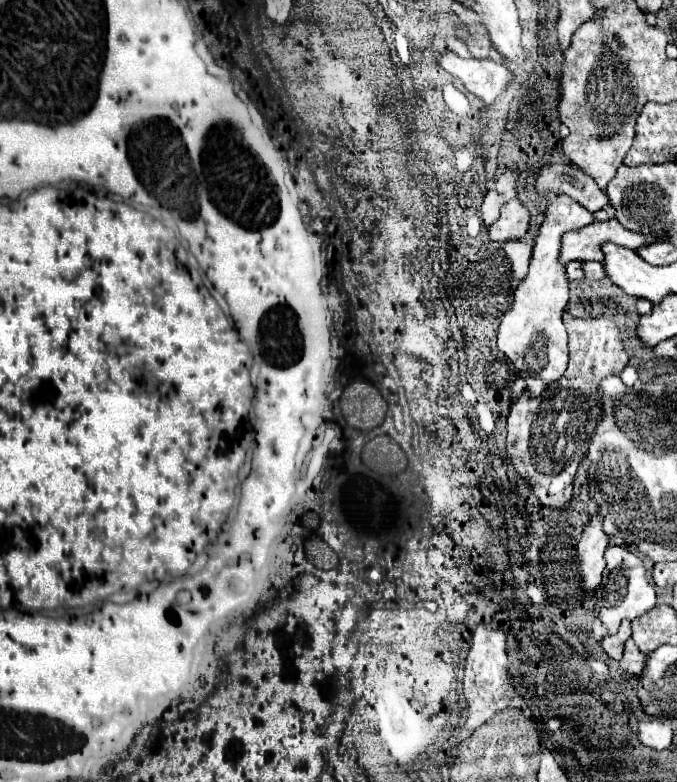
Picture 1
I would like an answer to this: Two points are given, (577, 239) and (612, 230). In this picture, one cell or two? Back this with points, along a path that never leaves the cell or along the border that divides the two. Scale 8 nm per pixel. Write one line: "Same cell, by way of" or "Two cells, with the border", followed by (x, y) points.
Same cell, by way of (595, 239)

